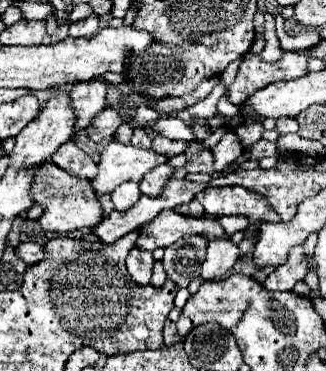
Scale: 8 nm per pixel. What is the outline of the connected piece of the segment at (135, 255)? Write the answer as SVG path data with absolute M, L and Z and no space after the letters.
M133 249L127 257L127 271L133 277L135 283L149 285L151 281L151 273L153 273L153 255L151 251L143 251L143 249Z

